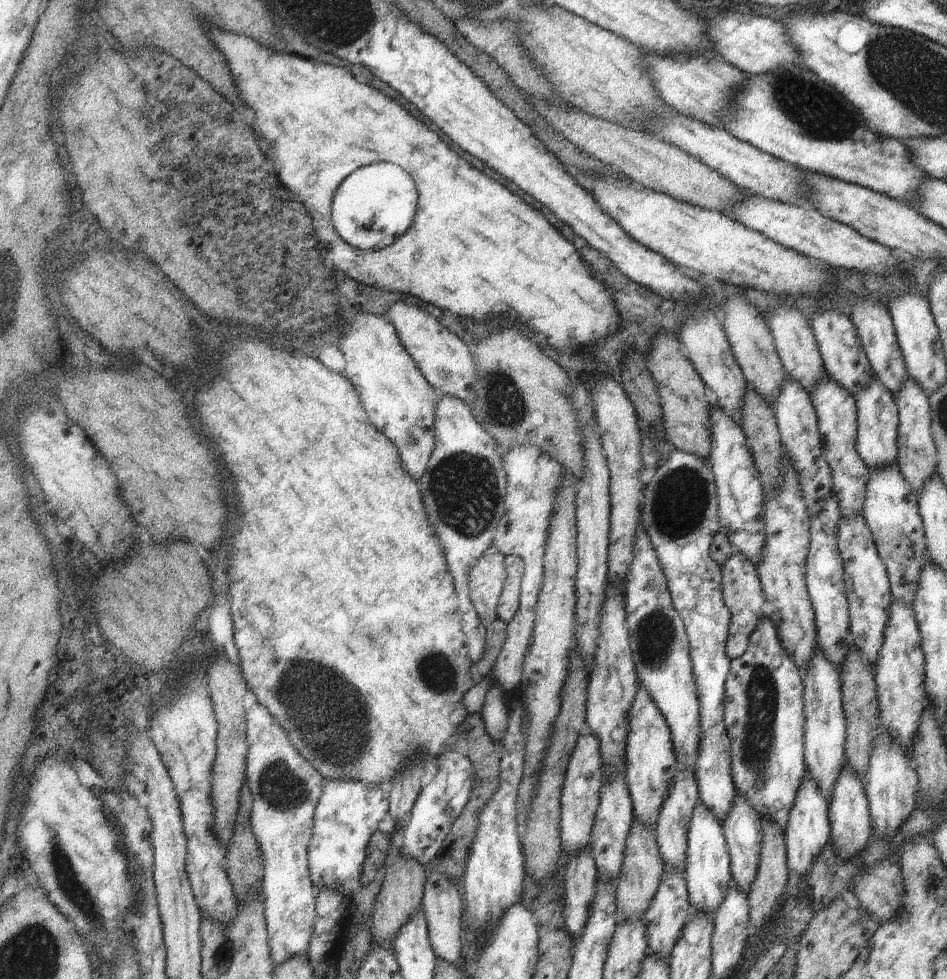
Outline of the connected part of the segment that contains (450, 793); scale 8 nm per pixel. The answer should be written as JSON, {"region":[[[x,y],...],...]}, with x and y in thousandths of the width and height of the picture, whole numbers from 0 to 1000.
{"region":[[[483,766],[471,767],[464,772],[460,780],[459,793],[456,799],[446,806],[433,838],[428,844],[423,864],[428,874],[440,877],[447,885],[454,882],[464,869],[468,868],[480,838],[489,831],[502,809],[503,782],[491,769]]]}

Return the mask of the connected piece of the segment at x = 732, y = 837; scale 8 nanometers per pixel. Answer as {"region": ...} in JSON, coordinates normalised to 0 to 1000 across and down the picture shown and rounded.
{"region":[[[778,808],[774,825],[762,840],[773,879],[773,900],[786,914],[792,910],[799,891],[805,857],[803,837],[794,822]]]}

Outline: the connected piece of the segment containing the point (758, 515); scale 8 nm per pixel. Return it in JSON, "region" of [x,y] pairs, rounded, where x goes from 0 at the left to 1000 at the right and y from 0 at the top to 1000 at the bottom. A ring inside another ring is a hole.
{"region":[[[759,416],[750,418],[750,441],[753,441],[753,454],[747,466],[756,487],[757,515],[760,525],[760,543],[774,556],[778,565],[790,569],[795,577],[804,572],[807,558],[807,531],[805,514],[807,505],[801,492],[801,483],[797,478],[793,462],[781,434],[770,427]]]}

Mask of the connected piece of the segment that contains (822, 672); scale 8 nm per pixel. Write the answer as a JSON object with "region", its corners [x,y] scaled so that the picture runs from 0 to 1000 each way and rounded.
{"region":[[[862,658],[853,680],[846,685],[847,718],[849,731],[848,774],[853,793],[859,796],[865,809],[875,817],[880,802],[891,780],[893,737],[889,724],[886,684],[866,665]]]}

